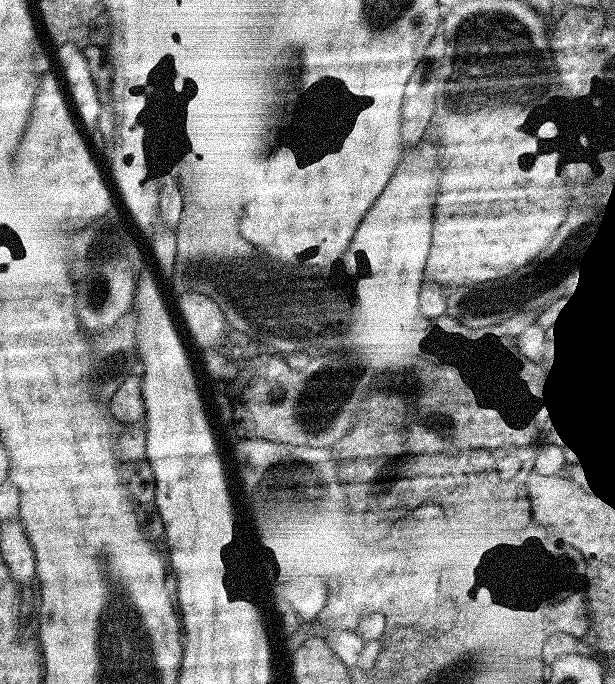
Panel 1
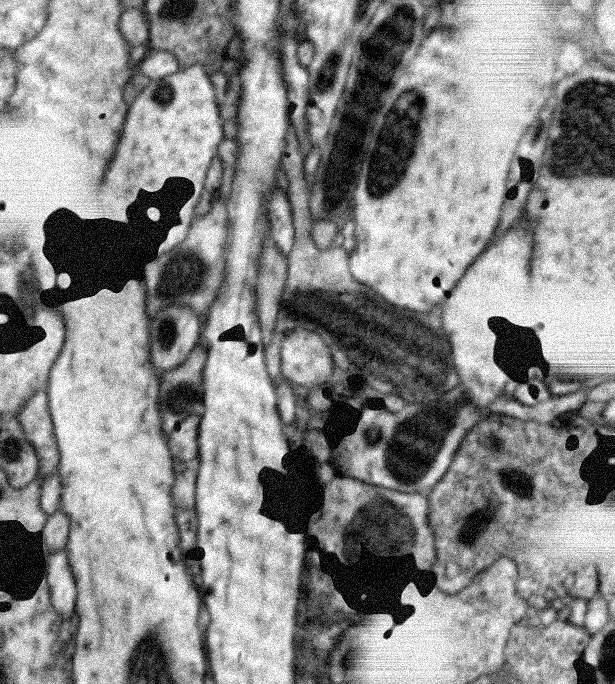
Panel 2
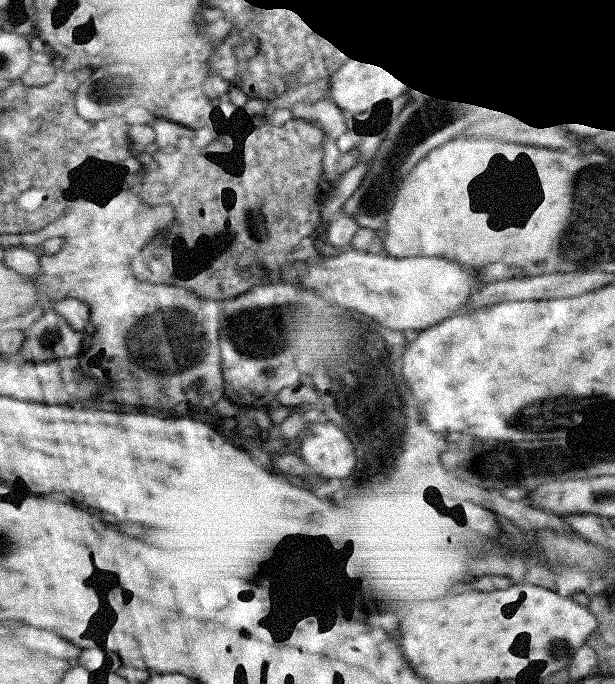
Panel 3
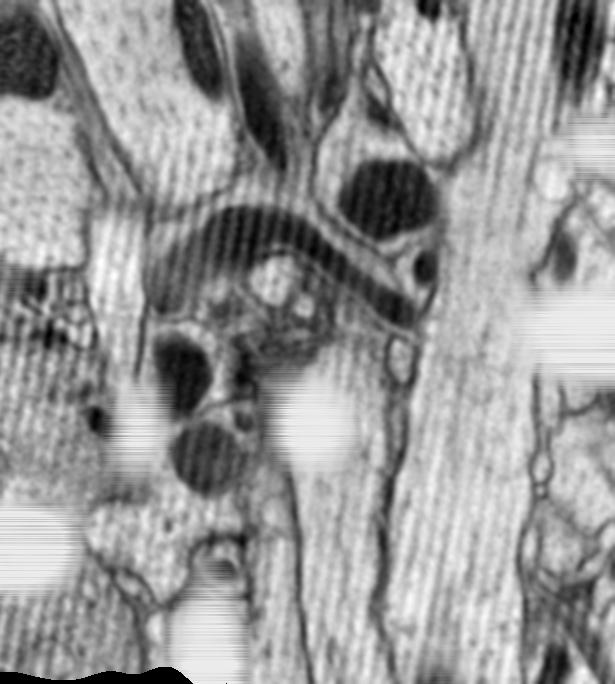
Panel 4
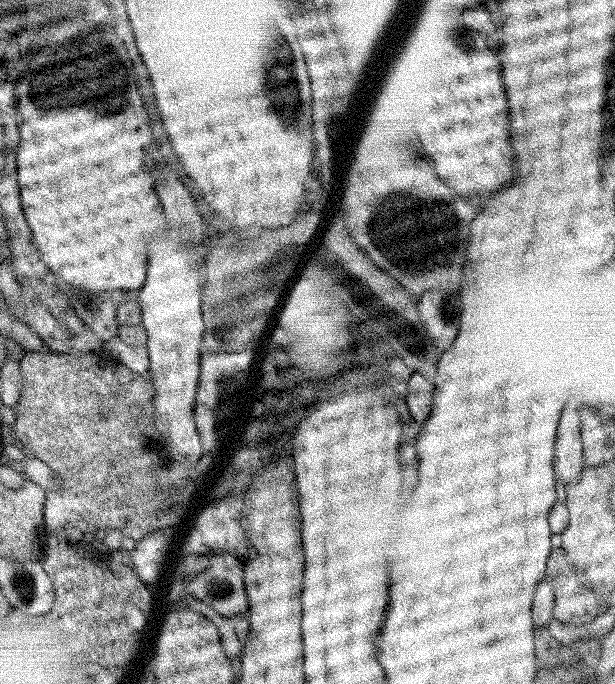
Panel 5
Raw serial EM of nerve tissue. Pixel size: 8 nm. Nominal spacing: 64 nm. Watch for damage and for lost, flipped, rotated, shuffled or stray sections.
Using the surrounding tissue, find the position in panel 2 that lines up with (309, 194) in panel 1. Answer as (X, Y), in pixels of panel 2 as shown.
(416, 241)

